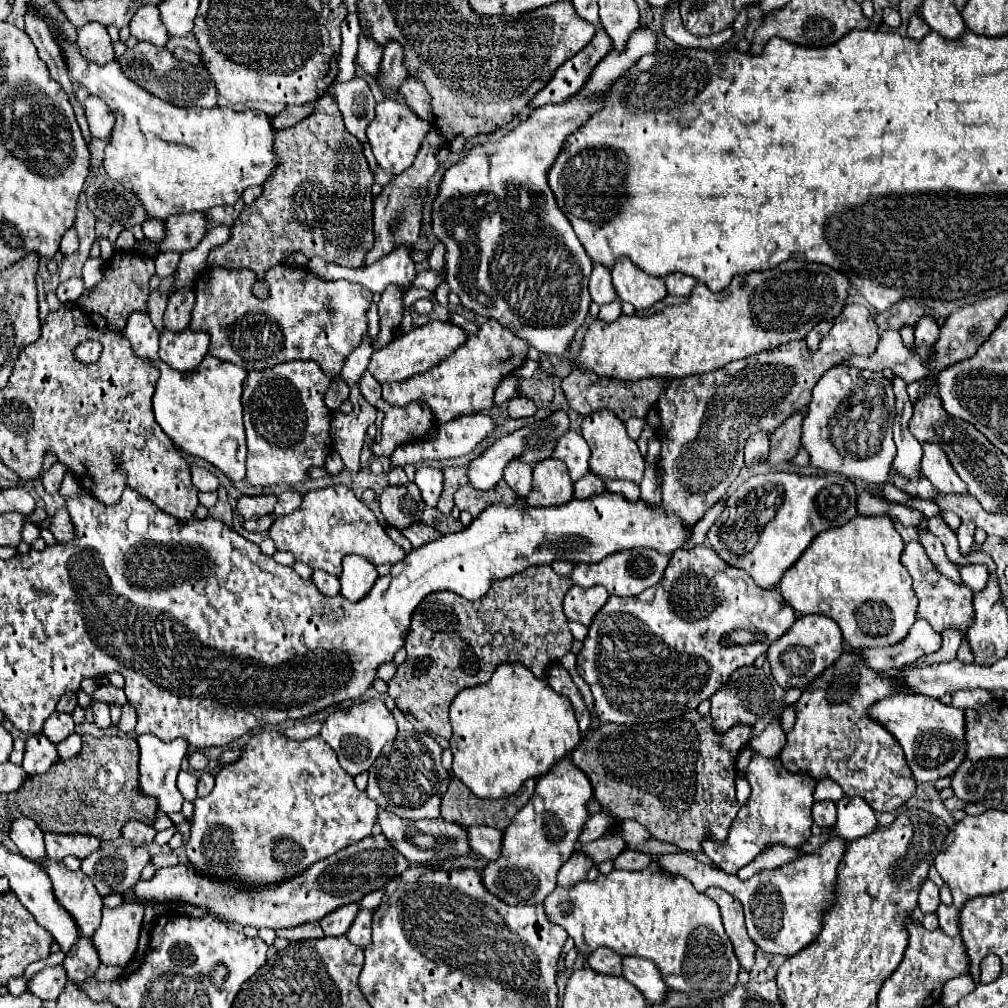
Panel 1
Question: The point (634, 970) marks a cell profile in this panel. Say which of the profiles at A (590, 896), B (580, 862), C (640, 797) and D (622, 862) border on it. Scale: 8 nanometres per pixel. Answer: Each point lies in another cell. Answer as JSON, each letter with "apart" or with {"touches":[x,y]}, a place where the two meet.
{"A":{"touches":[654,963]},"B":"apart","C":"apart","D":"apart"}

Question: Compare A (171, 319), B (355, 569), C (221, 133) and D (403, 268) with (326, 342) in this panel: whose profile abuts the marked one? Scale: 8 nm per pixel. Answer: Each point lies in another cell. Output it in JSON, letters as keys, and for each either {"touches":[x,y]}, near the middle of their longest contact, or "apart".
{"A":{"touches":[193,307]},"B":"apart","C":"apart","D":{"touches":[340,278]}}

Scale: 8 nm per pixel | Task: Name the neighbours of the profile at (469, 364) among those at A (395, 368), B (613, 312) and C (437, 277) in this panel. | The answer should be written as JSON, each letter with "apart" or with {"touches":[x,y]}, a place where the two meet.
{"A":{"touches":[429,369]},"B":"apart","C":"apart"}

